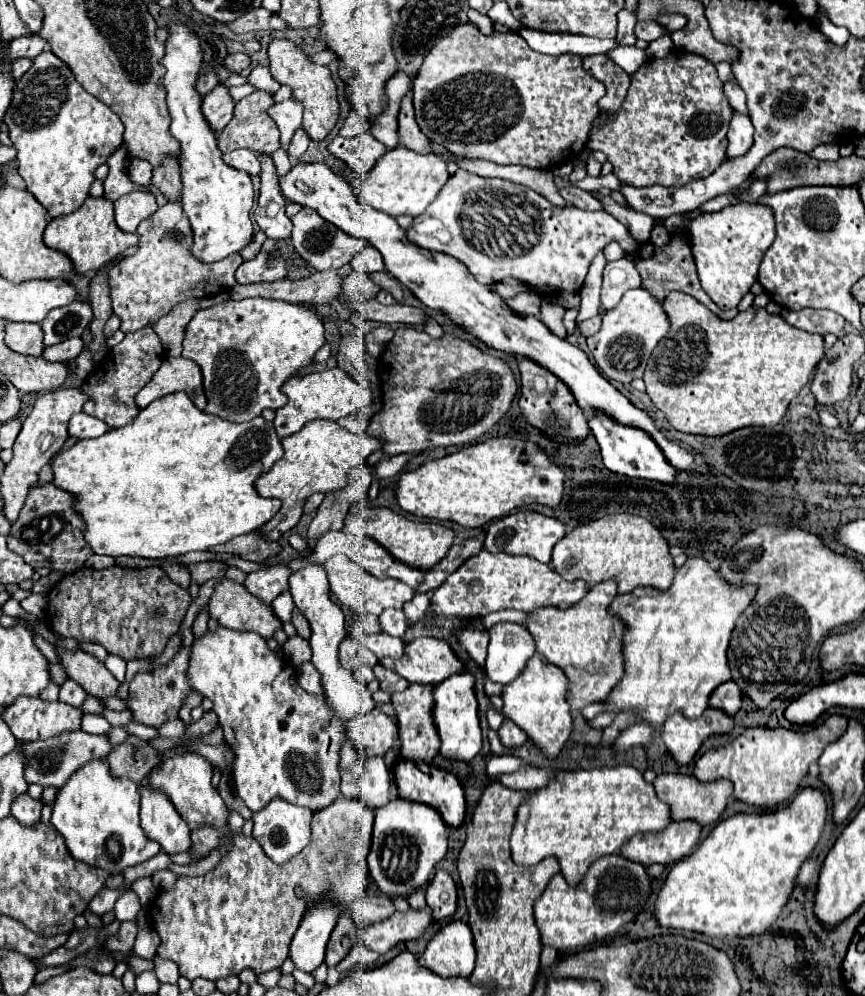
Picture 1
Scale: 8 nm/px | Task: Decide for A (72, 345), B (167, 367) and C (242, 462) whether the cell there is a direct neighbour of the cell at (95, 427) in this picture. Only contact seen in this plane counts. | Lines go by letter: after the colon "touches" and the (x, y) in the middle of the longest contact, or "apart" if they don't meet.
A: apart
B: apart
C: touches (96, 436)

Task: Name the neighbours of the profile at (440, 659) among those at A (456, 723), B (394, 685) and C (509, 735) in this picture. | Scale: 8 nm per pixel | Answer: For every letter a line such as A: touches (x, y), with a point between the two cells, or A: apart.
A: touches (447, 677)
B: touches (395, 672)
C: apart

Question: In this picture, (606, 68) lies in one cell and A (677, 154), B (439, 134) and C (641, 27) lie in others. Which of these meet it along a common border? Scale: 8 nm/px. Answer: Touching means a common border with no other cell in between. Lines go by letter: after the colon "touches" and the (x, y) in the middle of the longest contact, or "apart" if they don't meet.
A: touches (625, 96)
B: touches (595, 80)
C: apart

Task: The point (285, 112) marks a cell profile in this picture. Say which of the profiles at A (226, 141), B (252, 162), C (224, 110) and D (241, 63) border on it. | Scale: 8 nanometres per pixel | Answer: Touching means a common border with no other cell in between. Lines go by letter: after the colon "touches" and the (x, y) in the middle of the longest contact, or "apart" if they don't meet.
A: touches (274, 122)
B: apart
C: apart
D: apart

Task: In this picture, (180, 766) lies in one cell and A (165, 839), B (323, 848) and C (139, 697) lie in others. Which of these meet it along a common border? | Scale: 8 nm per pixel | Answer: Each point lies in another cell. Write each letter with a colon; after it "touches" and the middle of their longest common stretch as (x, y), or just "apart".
A: touches (171, 804)
B: touches (210, 825)
C: apart

